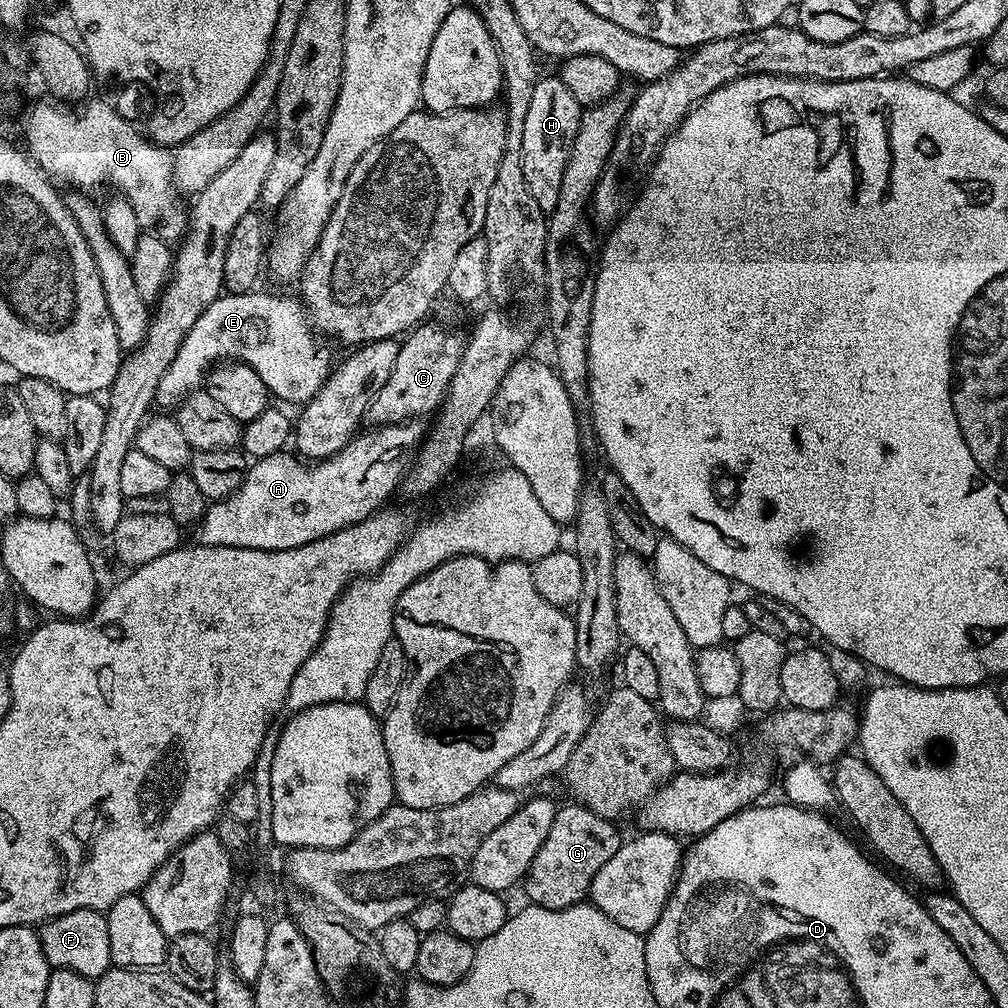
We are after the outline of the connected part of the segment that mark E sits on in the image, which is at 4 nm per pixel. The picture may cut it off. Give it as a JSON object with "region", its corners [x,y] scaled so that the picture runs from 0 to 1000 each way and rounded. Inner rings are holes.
{"region":[[[251,288],[249,290],[232,290],[220,292],[204,308],[200,308],[200,315],[188,323],[181,343],[177,343],[177,351],[173,351],[173,359],[161,371],[161,379],[157,379],[154,400],[160,406],[174,407],[184,397],[188,389],[193,389],[203,380],[204,370],[215,358],[241,359],[247,361],[258,372],[260,379],[271,394],[274,393],[283,402],[301,403],[321,382],[326,370],[331,364],[331,357],[325,354],[325,349],[317,345],[313,349],[313,333],[308,314],[299,299],[293,293],[269,294],[266,290]]]}

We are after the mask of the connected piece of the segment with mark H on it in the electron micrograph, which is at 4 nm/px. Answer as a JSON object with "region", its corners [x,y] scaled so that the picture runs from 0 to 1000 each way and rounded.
{"region":[[[541,74],[530,85],[530,97],[526,97],[526,109],[522,113],[522,125],[518,125],[518,173],[522,173],[522,185],[526,185],[530,200],[534,200],[541,212],[547,212],[554,204],[558,173],[573,133],[576,110],[575,102],[569,93],[565,93],[565,89],[562,89],[555,74]]]}

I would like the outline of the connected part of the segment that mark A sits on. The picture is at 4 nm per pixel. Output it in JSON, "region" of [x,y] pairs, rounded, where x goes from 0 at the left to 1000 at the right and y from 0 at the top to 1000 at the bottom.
{"region":[[[414,415],[412,417],[401,417],[397,421],[383,421],[380,423],[370,424],[370,429],[364,427],[358,428],[356,431],[350,433],[346,440],[343,441],[334,452],[326,452],[324,456],[315,456],[310,459],[303,459],[297,451],[289,450],[285,447],[273,448],[267,452],[257,453],[247,463],[242,480],[232,490],[228,490],[223,496],[215,496],[207,499],[206,505],[202,508],[202,513],[198,515],[198,519],[193,521],[192,529],[194,528],[194,536],[204,542],[232,542],[233,544],[247,544],[248,546],[288,546],[296,542],[304,542],[304,538],[312,538],[315,534],[323,534],[327,530],[331,530],[335,526],[339,526],[348,520],[359,518],[370,508],[376,508],[382,503],[381,495],[388,490],[389,487],[398,483],[399,477],[405,471],[405,466],[409,462],[409,457],[413,455],[413,449],[417,447],[417,441],[421,438],[423,432],[422,418]]]}

